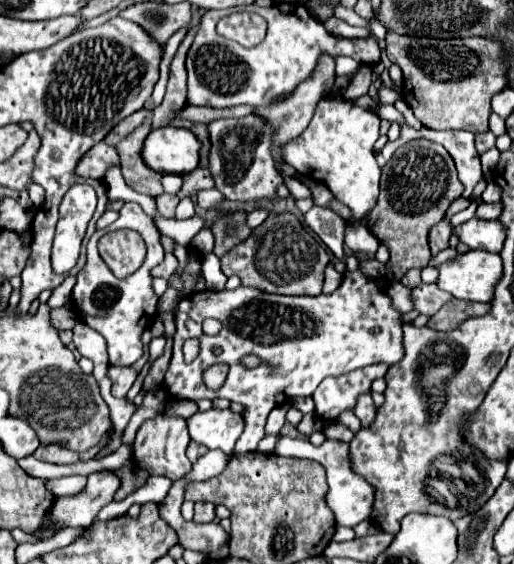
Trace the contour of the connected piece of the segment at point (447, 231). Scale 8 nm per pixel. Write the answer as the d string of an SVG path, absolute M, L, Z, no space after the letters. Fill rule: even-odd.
M447 220L439 222L439 226L435 226L435 230L431 230L431 234L429 234L429 248L431 248L433 256L449 246L449 236L451 236L451 226L449 226Z

